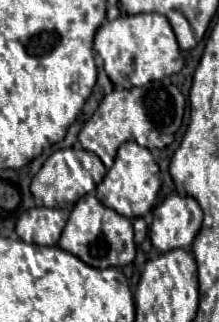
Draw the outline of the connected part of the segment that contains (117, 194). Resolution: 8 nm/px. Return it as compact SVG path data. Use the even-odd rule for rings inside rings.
M127 141L119 147L113 169L106 173L105 179L97 185L96 197L105 207L117 211L119 215L127 219L137 219L155 207L157 195L161 191L161 183L163 181L161 181L159 165L155 163L149 149L137 145L135 141Z

